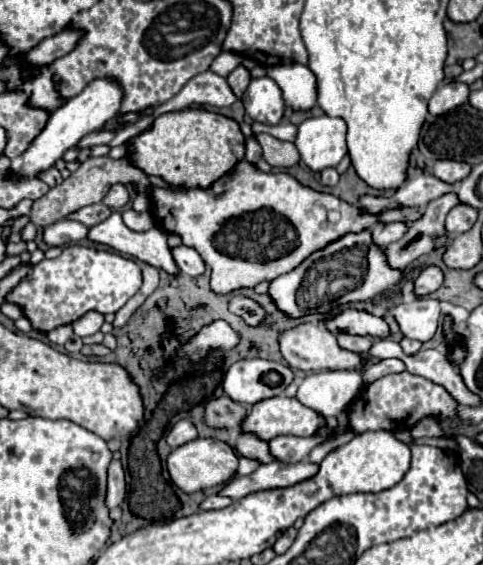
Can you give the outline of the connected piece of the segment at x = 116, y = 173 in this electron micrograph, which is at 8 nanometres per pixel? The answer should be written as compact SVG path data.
M108 156L104 158L88 158L86 162L82 162L78 166L78 170L74 174L70 174L62 184L50 188L48 194L44 194L42 198L38 198L32 206L32 214L30 214L30 220L38 226L38 228L46 228L62 218L66 218L68 214L84 208L84 206L90 206L90 204L96 204L104 198L104 194L110 190L112 184L136 184L140 194L144 196L150 196L150 182L148 182L148 176L134 168L132 164L128 164L124 158L120 160L112 160Z

